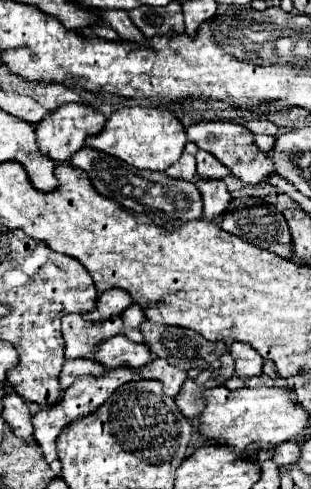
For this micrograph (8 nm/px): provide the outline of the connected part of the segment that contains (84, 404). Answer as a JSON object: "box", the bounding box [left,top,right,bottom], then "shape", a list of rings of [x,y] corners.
{"box":[33,367,135,463],"shape":[[[115,367],[115,369],[107,369],[107,371],[105,371],[103,375],[99,375],[99,377],[95,377],[95,375],[77,377],[75,383],[63,391],[63,397],[61,397],[59,403],[53,403],[53,405],[41,409],[39,413],[35,413],[35,415],[33,415],[35,441],[39,443],[39,447],[41,447],[43,455],[45,455],[45,461],[51,463],[51,461],[57,459],[57,445],[55,445],[55,441],[57,441],[57,437],[59,437],[59,433],[61,433],[61,429],[63,429],[65,425],[69,425],[71,421],[75,421],[75,419],[79,419],[79,417],[85,417],[85,415],[93,413],[97,407],[101,407],[101,405],[111,397],[111,393],[113,393],[119,385],[131,381],[133,375],[135,375],[135,371],[129,371],[129,367]]]}

